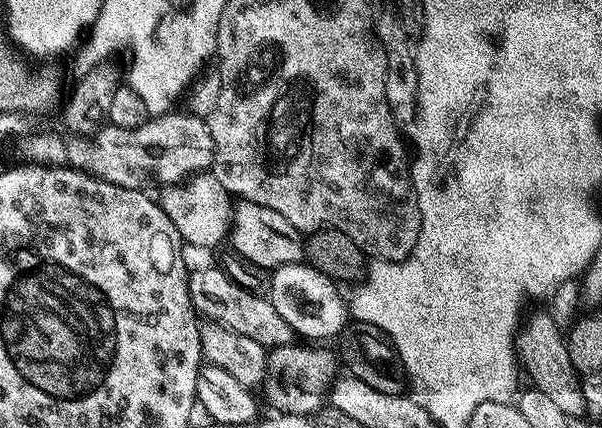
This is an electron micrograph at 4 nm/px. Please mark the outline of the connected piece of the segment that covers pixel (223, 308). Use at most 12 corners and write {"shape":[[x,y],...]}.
{"shape":[[221,268],[189,274],[199,318],[267,347],[291,329],[265,296]]}

